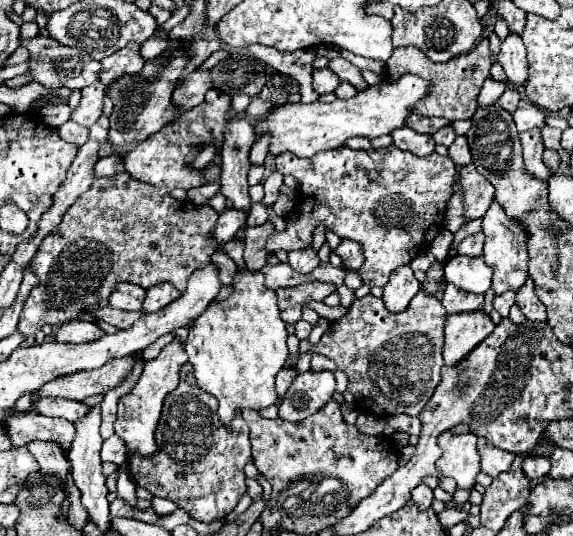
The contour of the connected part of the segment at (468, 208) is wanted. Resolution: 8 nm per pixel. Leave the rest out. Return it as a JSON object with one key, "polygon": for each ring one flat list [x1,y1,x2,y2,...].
{"polygon":[[466,165,460,169,460,185,464,193,464,223,482,219,492,205,494,187,474,169,474,165]]}

